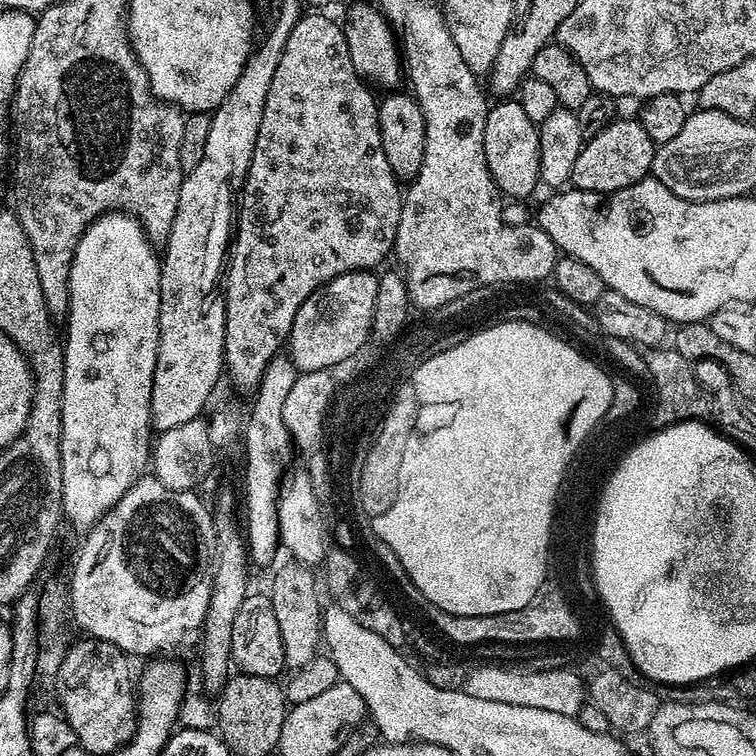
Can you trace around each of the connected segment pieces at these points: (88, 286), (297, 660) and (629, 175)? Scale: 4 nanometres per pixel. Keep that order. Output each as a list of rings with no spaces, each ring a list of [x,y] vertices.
[[[113,210],[103,213],[80,236],[76,253],[72,256],[72,265],[68,267],[68,336],[63,337],[64,345],[64,389],[62,390],[62,506],[63,519],[68,520],[80,531],[87,533],[109,510],[117,504],[134,486],[134,482],[145,475],[150,468],[153,455],[154,429],[152,426],[152,387],[154,370],[158,362],[158,338],[160,337],[160,266],[162,260],[158,255],[144,227],[135,216],[127,212]]]
[[[299,562],[284,564],[272,576],[272,605],[278,618],[278,631],[282,633],[285,669],[295,670],[306,666],[318,654],[322,644],[322,603],[316,589],[313,569]]]
[[[616,118],[596,136],[587,137],[584,148],[574,162],[571,183],[587,192],[617,192],[626,186],[638,183],[652,171],[657,145],[646,134],[639,119],[621,120]]]

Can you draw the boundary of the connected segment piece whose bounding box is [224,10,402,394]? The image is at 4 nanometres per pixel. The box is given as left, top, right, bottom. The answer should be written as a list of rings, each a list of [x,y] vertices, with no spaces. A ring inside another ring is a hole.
[[[312,10],[308,13],[301,15],[300,21],[294,26],[294,30],[290,30],[290,38],[286,38],[286,50],[282,50],[282,58],[278,58],[278,70],[274,70],[274,82],[270,82],[268,93],[266,94],[266,106],[262,110],[262,122],[258,126],[258,138],[254,146],[254,154],[250,162],[250,170],[248,176],[244,179],[244,187],[242,195],[238,200],[238,215],[234,220],[234,243],[230,248],[230,259],[226,264],[226,287],[224,288],[224,299],[226,301],[224,306],[224,366],[226,369],[227,379],[232,379],[232,384],[240,392],[248,392],[247,394],[255,393],[258,385],[262,382],[262,374],[266,370],[266,366],[270,366],[270,362],[275,356],[281,353],[285,347],[290,330],[294,326],[294,314],[298,314],[298,306],[302,306],[302,302],[306,302],[306,298],[310,298],[310,294],[314,290],[318,290],[326,282],[330,282],[334,278],[338,278],[347,272],[366,272],[369,270],[376,270],[381,267],[380,263],[383,262],[387,256],[393,255],[396,247],[396,235],[398,234],[398,222],[400,221],[400,201],[402,199],[402,188],[399,188],[398,177],[392,173],[390,162],[386,162],[386,150],[382,150],[382,130],[380,129],[380,110],[378,107],[377,97],[372,97],[373,89],[360,77],[354,70],[354,62],[350,58],[350,50],[348,49],[348,40],[344,37],[343,27],[338,23],[335,24],[330,17],[324,16],[323,11]]]

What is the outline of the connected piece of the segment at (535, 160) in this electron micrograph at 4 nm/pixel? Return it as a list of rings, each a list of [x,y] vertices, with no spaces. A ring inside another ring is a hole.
[[[504,98],[493,103],[488,109],[486,122],[486,162],[490,166],[490,174],[496,187],[505,197],[513,196],[520,200],[535,190],[540,178],[540,129],[537,124],[526,118],[526,110],[522,110],[519,99]]]

